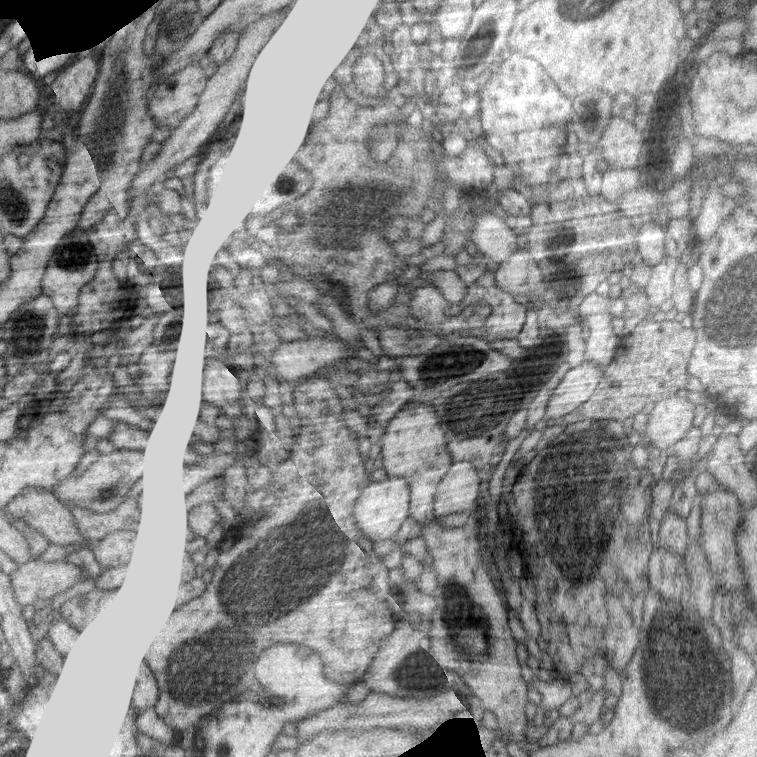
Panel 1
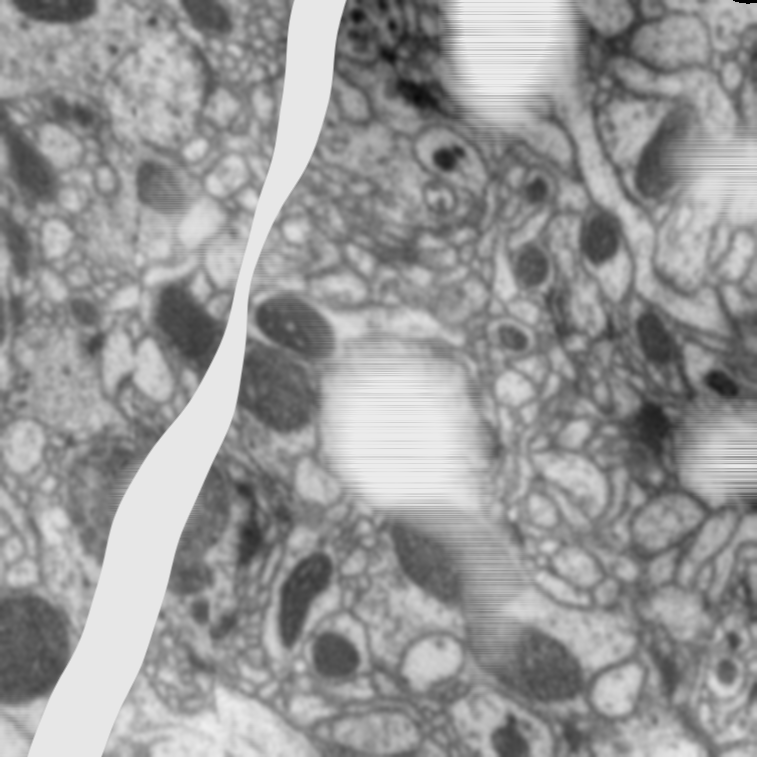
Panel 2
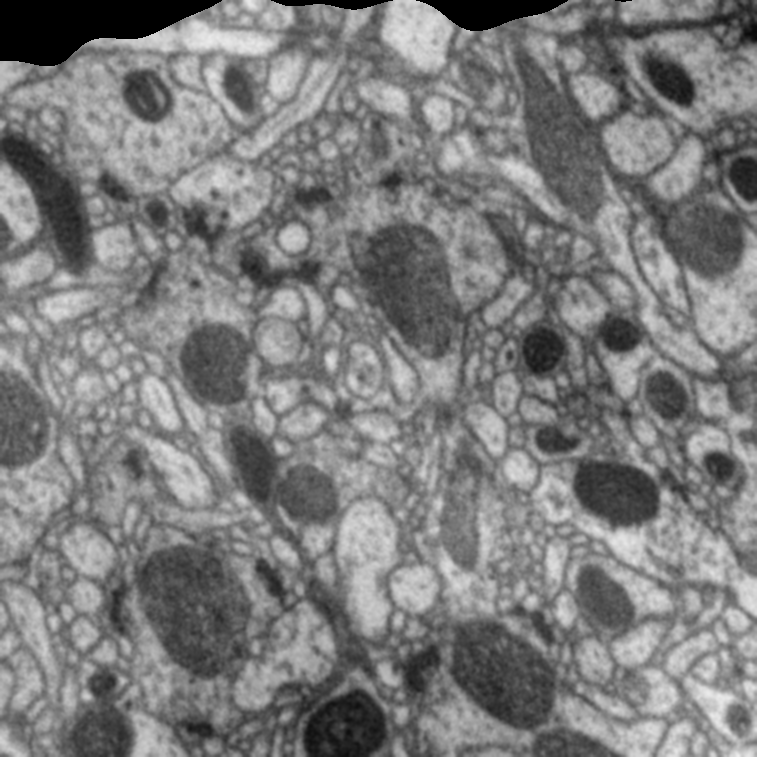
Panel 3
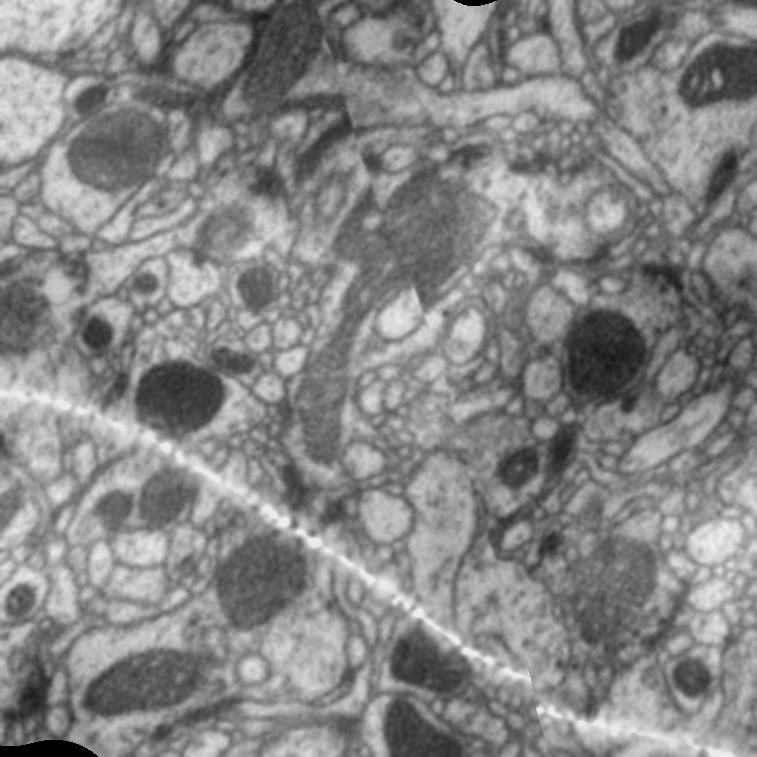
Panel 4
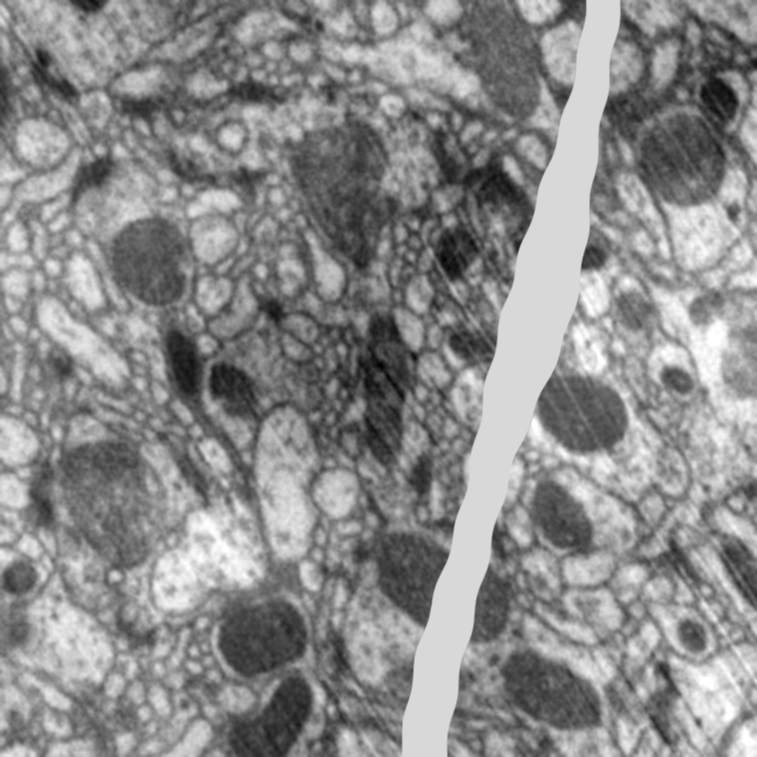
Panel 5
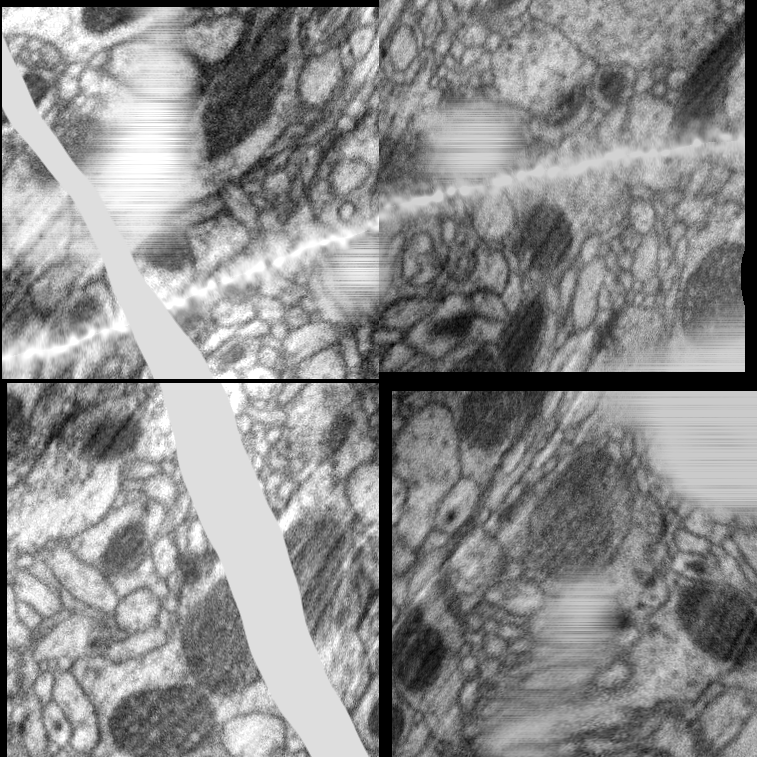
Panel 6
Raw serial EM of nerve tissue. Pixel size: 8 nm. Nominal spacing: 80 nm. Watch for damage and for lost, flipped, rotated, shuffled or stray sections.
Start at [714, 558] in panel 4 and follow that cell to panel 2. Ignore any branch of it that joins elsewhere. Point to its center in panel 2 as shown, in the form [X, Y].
[24, 443]

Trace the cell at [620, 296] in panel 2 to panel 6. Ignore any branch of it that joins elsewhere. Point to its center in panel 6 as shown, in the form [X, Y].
[162, 263]

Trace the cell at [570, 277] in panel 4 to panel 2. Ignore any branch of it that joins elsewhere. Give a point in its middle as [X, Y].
[230, 174]

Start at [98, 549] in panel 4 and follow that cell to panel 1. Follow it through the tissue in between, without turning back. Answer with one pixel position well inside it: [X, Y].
[8, 539]

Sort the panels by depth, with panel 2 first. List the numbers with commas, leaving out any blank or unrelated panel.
2, 1, 6, 3, 5, 4

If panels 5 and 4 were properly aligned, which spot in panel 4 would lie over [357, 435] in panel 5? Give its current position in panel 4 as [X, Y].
[352, 454]

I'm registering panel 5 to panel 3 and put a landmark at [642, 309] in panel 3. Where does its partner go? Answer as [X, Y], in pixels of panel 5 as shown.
[620, 230]

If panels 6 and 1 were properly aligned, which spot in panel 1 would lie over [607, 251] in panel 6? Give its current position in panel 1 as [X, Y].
[625, 285]

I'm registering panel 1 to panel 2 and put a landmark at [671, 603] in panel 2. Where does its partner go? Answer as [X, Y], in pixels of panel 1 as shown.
[25, 578]

